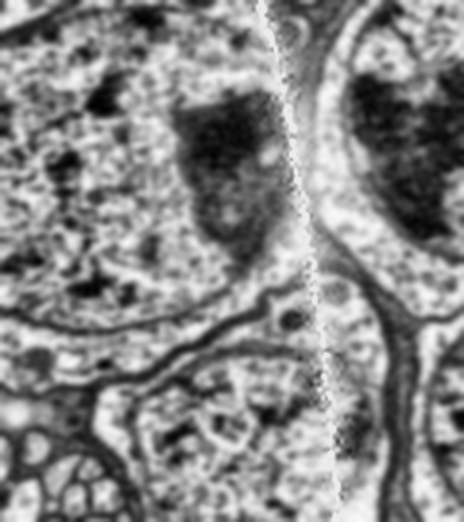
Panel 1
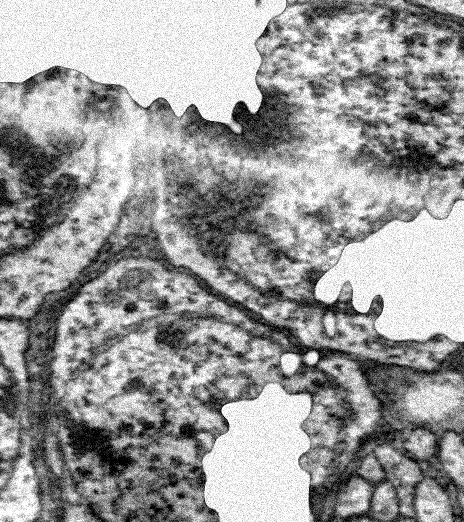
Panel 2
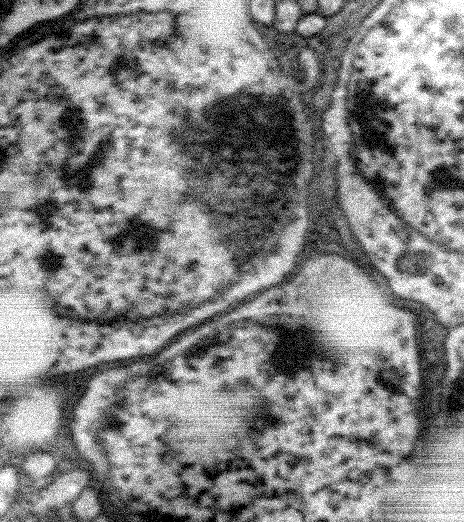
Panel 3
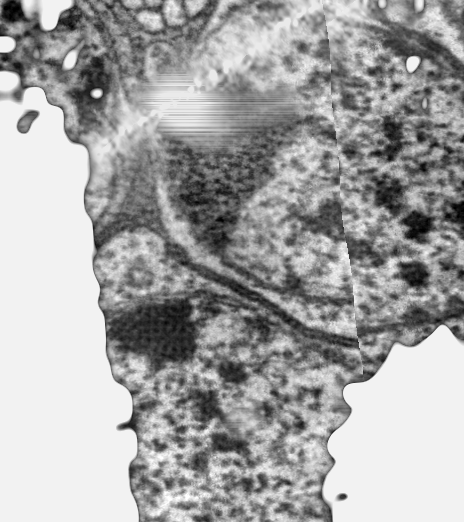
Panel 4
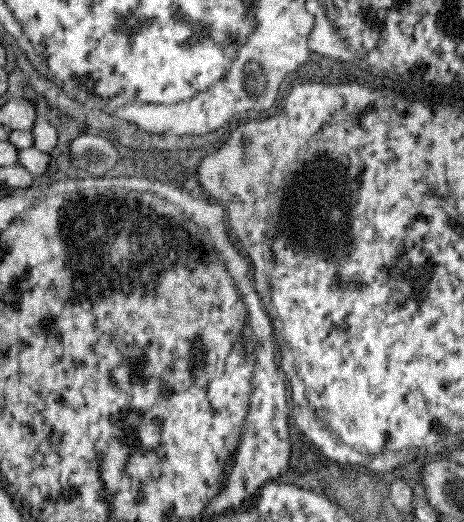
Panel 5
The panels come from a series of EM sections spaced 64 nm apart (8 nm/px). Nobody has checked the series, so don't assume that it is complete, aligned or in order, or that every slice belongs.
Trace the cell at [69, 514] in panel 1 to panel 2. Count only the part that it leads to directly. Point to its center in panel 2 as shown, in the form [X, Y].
[384, 508]

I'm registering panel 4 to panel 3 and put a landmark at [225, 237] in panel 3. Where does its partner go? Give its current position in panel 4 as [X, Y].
[236, 219]

